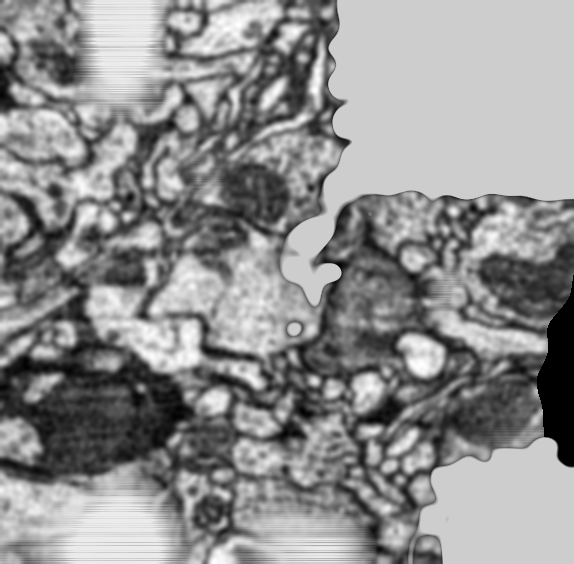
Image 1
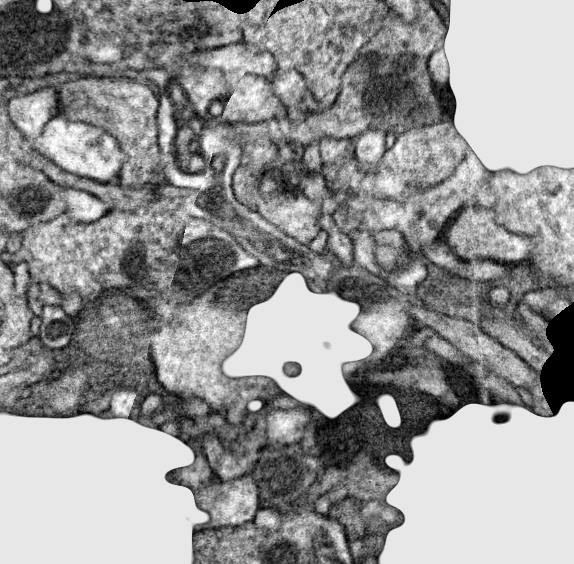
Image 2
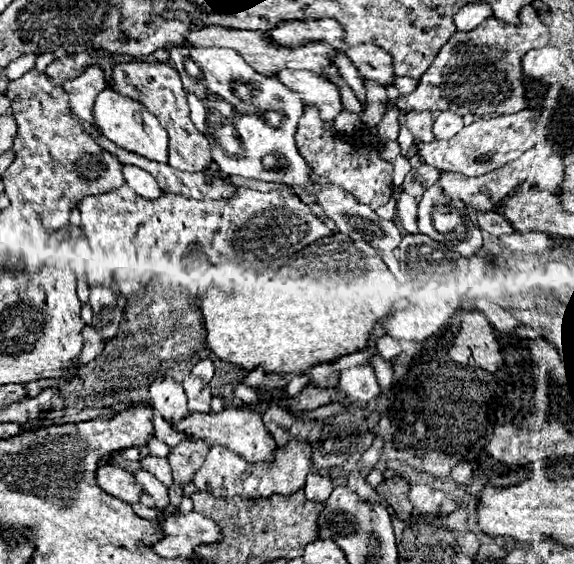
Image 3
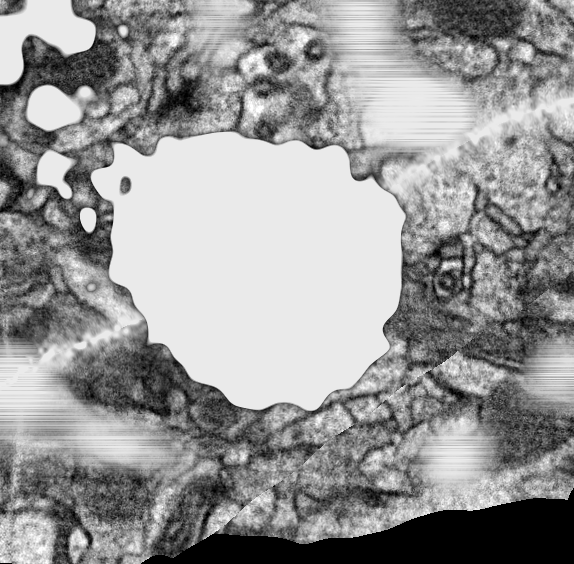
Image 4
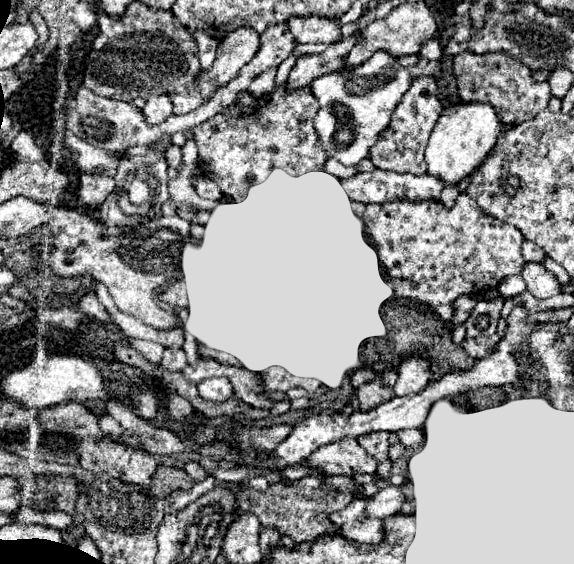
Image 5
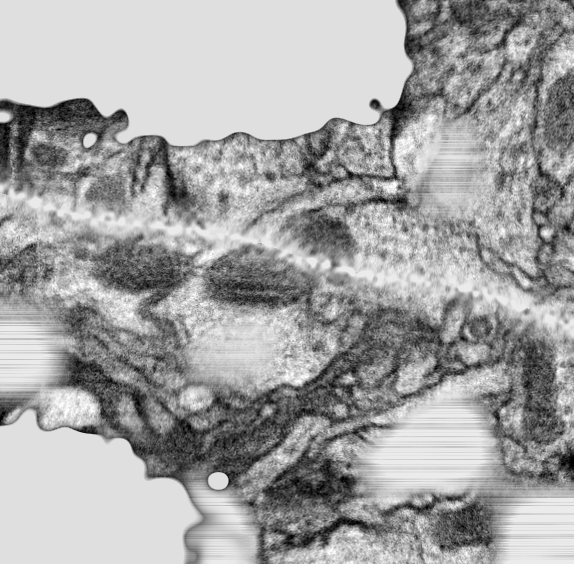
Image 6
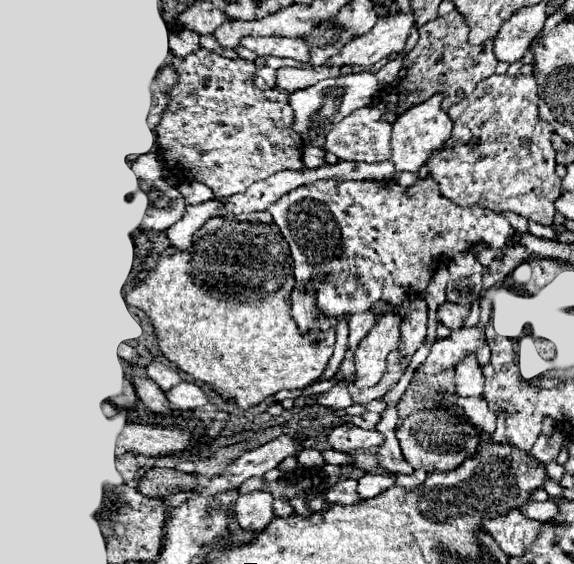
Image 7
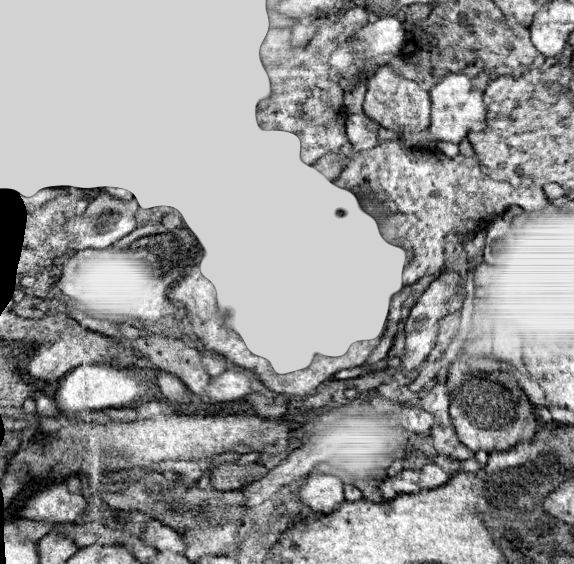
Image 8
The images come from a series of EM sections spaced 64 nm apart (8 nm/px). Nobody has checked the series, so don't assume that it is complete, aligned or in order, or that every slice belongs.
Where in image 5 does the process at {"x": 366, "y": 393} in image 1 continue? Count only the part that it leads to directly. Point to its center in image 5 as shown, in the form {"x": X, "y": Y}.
{"x": 414, "y": 372}

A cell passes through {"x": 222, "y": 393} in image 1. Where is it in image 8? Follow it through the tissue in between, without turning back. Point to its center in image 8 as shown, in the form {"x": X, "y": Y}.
{"x": 229, "y": 387}

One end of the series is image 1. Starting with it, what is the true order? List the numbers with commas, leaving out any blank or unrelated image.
1, 2, 3, 4, 5, 6, 7, 8

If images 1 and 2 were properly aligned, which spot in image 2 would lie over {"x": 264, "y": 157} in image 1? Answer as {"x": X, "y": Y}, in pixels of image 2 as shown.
{"x": 192, "y": 232}

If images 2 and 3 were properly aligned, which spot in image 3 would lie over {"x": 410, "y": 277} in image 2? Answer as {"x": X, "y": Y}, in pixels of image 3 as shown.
{"x": 468, "y": 246}

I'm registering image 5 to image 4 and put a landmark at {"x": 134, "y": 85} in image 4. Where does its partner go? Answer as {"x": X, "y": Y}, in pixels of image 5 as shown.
{"x": 202, "y": 90}

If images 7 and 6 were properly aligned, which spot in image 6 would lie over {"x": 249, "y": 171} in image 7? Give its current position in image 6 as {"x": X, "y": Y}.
{"x": 255, "y": 204}

